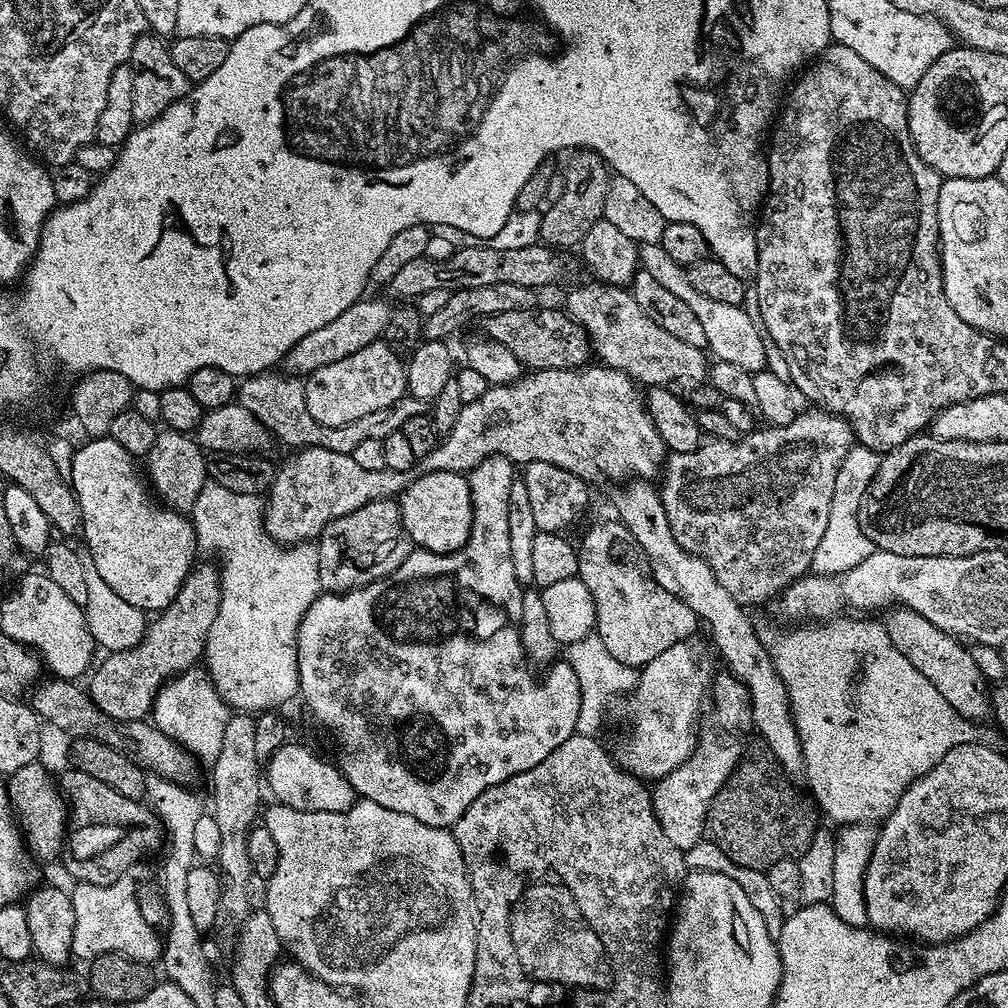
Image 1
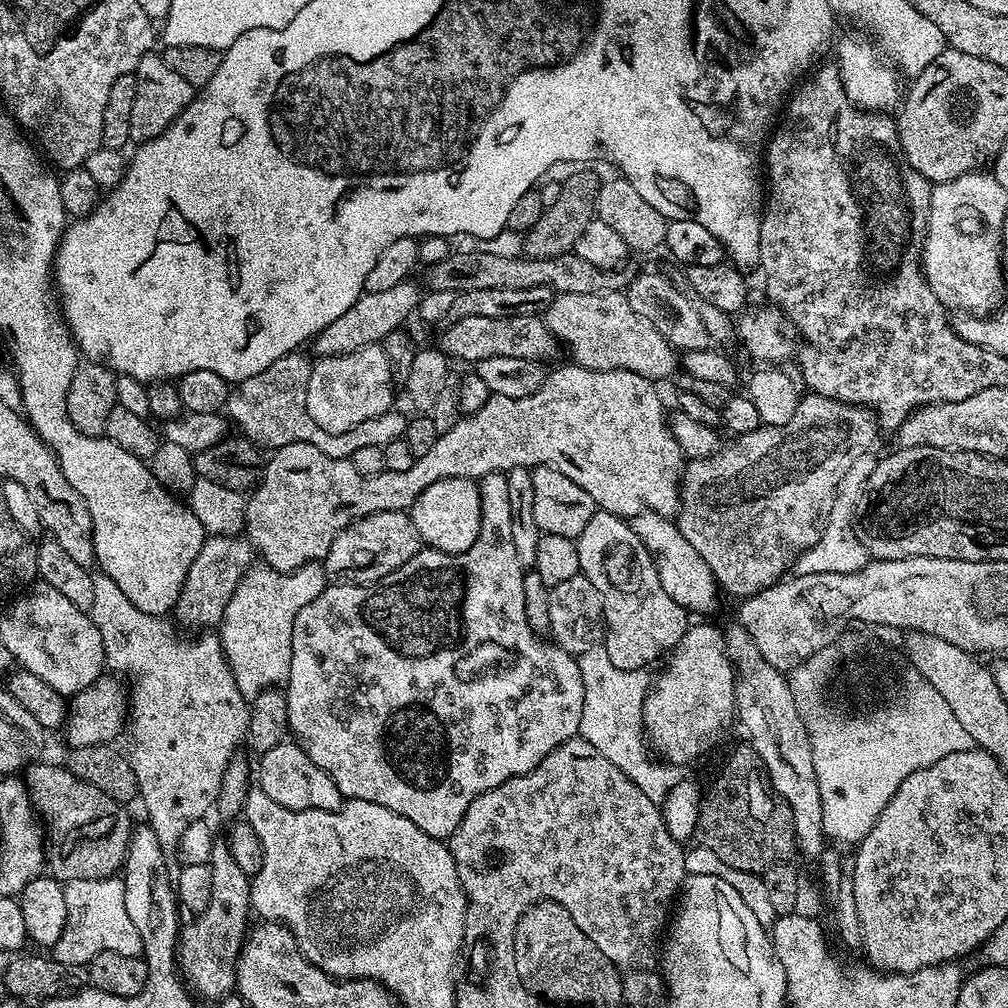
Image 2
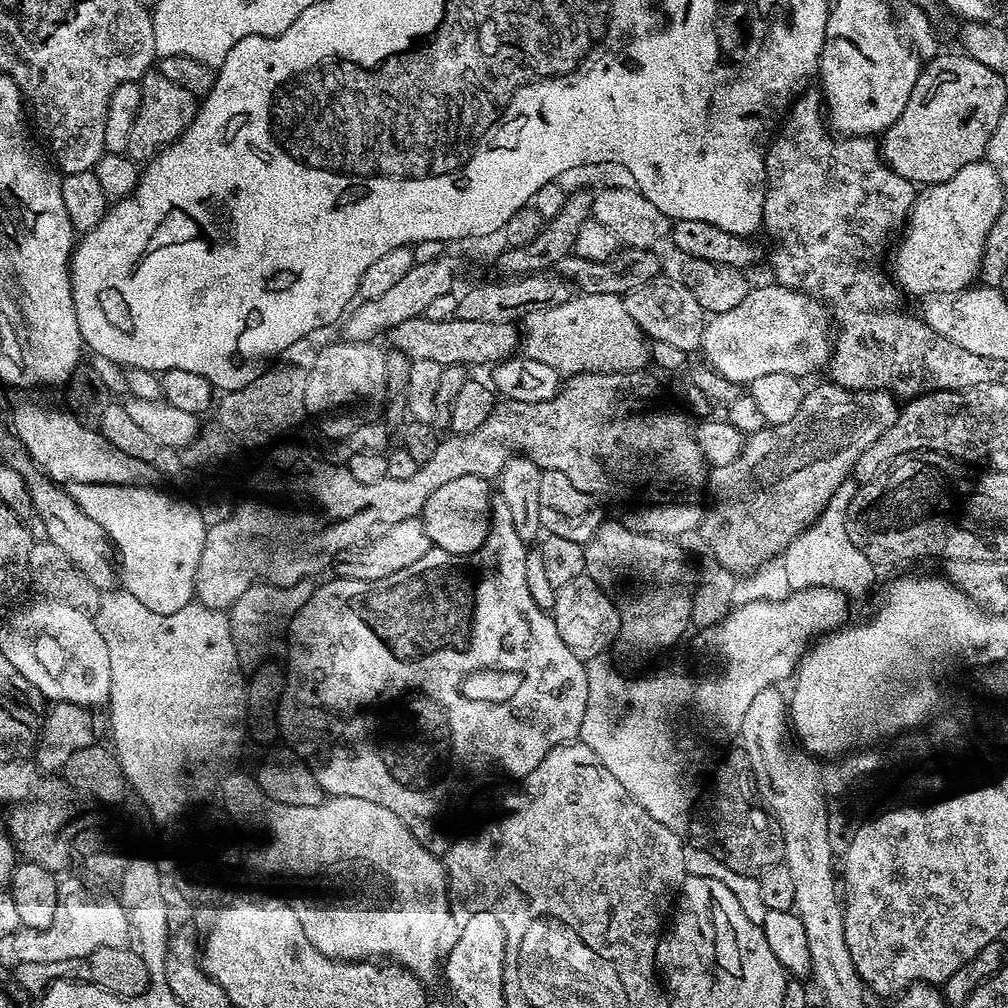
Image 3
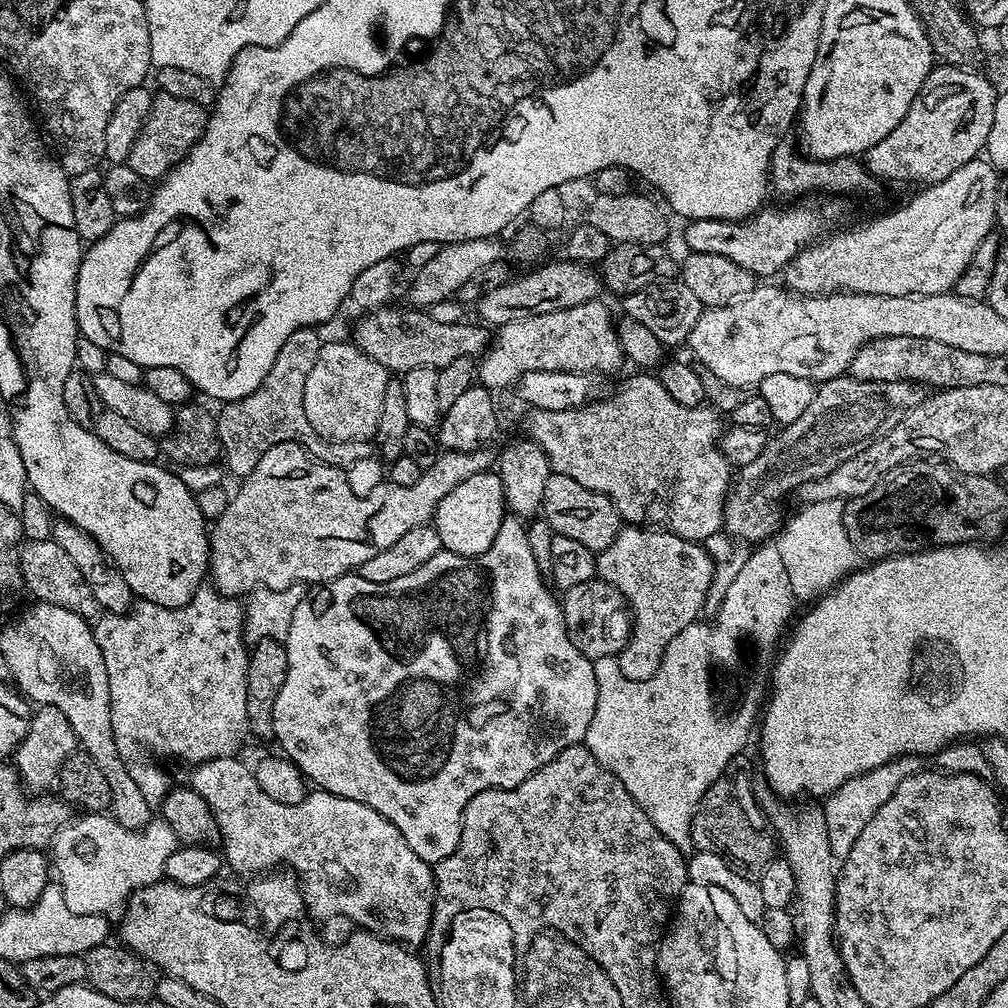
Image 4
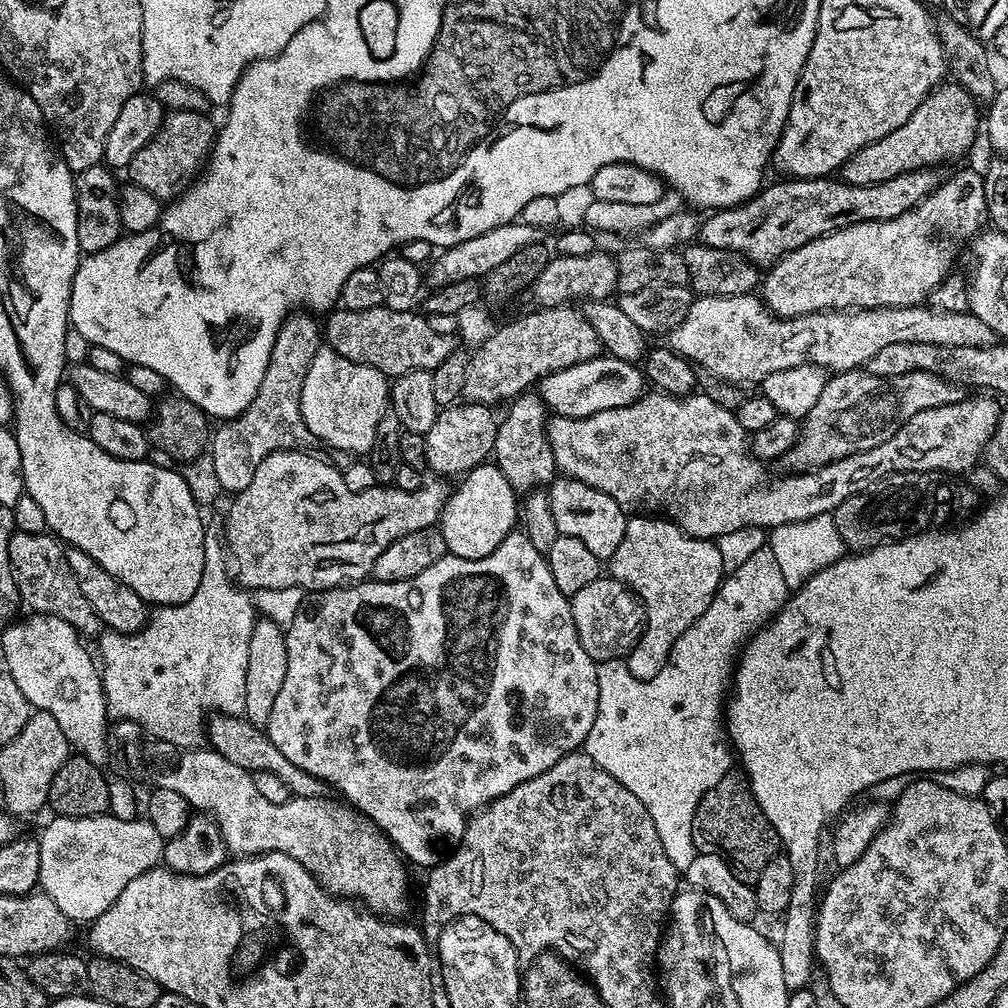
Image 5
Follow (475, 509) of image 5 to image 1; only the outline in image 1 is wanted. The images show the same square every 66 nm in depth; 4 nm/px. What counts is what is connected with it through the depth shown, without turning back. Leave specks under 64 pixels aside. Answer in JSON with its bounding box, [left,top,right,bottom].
[398,472,472,552]

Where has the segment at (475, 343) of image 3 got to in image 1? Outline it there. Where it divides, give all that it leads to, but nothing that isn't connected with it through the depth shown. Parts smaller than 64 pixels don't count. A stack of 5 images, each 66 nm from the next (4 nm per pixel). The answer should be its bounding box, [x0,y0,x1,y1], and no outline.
[482,308,590,369]

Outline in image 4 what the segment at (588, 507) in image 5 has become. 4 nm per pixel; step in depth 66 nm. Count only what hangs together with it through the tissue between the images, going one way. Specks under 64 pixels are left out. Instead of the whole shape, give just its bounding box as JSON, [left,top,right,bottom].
[542,472,622,554]

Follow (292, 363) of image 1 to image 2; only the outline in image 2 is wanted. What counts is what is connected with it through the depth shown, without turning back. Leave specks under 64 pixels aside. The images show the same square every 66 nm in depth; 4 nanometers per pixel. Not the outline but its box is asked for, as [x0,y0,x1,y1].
[310,278,422,357]

